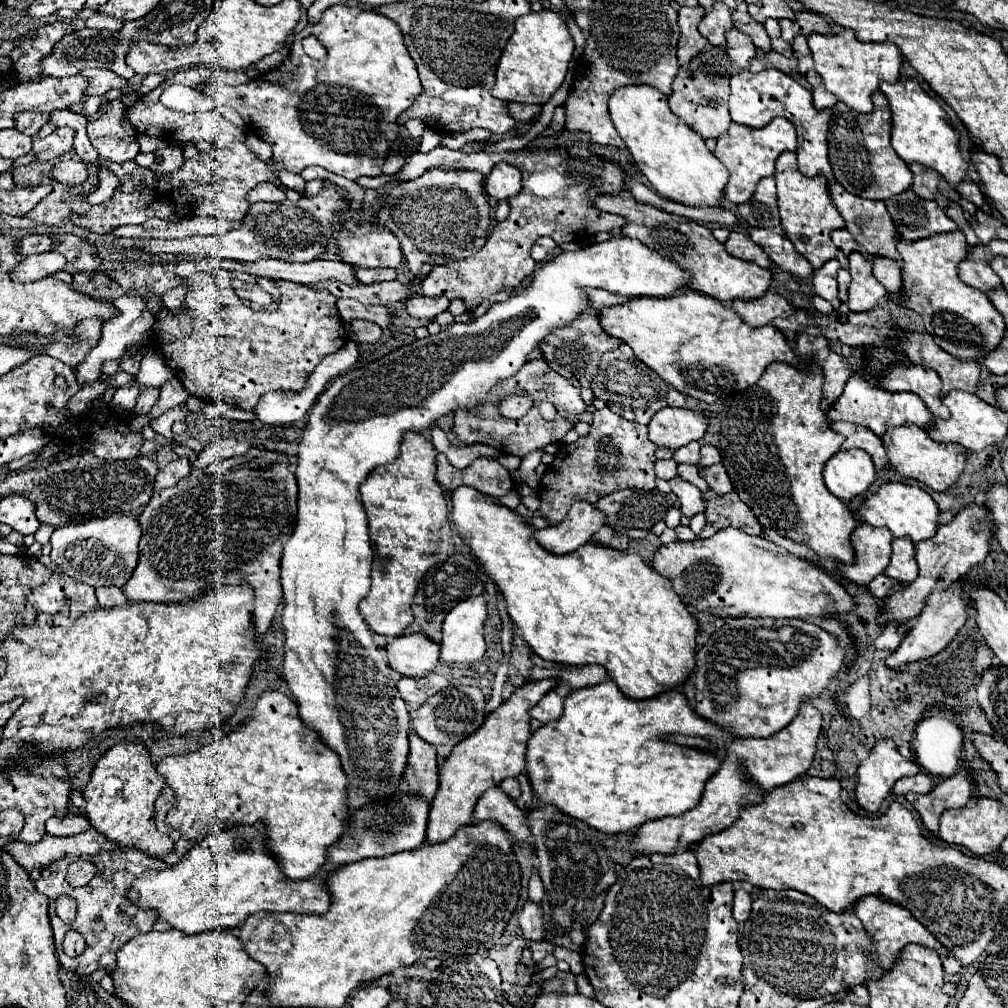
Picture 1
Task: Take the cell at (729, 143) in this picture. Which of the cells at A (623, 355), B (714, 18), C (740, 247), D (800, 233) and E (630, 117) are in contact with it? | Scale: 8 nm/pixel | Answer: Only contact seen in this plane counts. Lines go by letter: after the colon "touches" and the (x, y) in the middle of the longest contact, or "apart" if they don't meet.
A: apart
B: apart
C: apart
D: touches (778, 157)
E: touches (728, 171)

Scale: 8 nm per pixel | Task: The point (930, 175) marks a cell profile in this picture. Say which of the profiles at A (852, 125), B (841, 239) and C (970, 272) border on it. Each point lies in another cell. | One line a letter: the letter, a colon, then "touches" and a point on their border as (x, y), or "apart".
A: touches (912, 175)
B: apart
C: apart

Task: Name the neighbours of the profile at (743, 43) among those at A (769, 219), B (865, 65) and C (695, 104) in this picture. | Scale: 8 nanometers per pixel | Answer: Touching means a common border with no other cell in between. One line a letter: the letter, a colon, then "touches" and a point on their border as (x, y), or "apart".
A: apart
B: apart
C: touches (729, 59)

